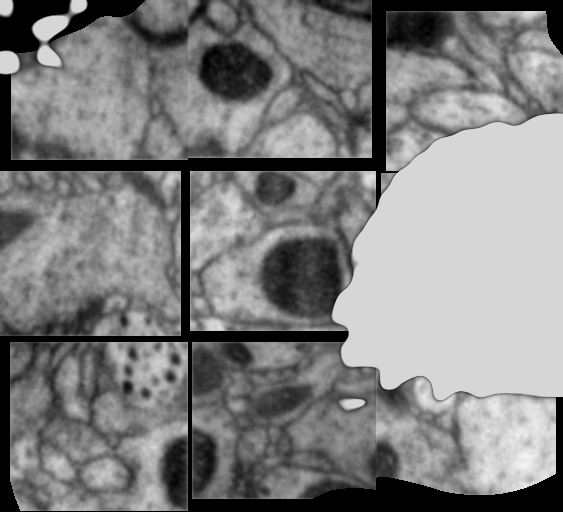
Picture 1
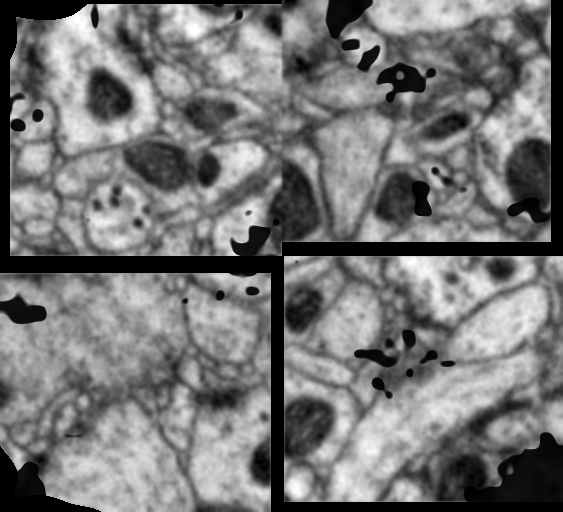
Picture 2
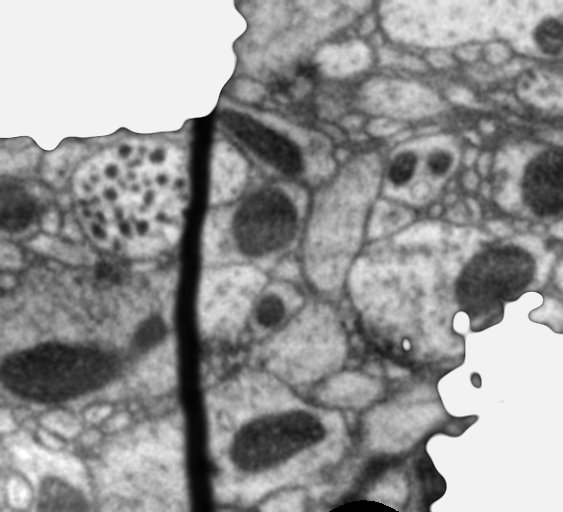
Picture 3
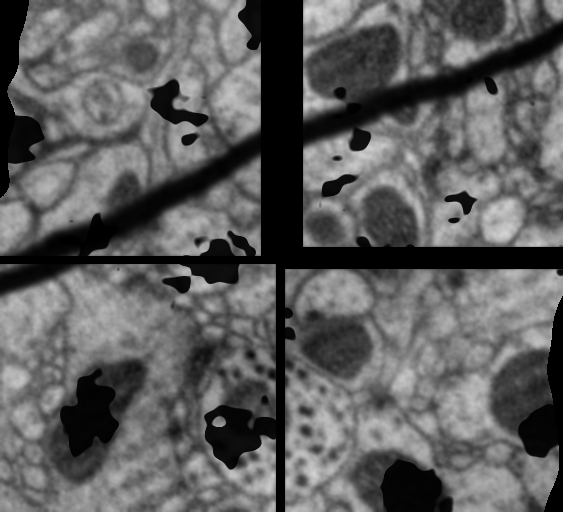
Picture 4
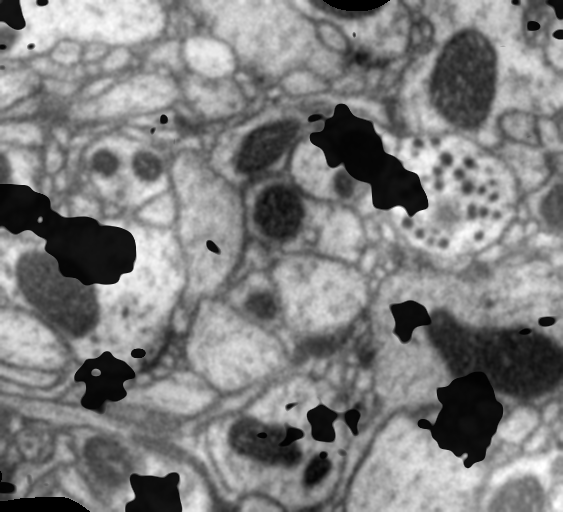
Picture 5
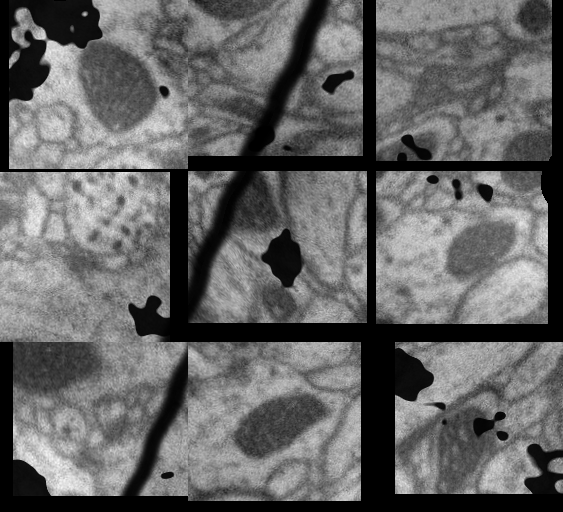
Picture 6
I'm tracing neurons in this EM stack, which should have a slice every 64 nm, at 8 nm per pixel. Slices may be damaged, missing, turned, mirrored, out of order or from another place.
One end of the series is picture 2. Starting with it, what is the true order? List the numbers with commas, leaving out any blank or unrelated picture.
2, 1, 6, 3, 5, 4

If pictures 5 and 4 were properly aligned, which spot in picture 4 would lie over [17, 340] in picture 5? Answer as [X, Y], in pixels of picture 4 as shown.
[327, 2]

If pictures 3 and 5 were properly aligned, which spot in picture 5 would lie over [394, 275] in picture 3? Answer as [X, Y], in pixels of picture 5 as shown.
[145, 275]

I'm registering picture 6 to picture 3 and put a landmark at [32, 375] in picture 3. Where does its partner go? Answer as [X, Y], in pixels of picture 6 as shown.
[31, 357]

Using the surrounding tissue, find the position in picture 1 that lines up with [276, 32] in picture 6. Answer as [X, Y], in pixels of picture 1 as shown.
[348, 455]

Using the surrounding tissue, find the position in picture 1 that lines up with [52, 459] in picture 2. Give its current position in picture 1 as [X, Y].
[29, 144]

